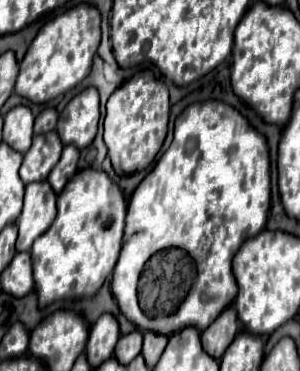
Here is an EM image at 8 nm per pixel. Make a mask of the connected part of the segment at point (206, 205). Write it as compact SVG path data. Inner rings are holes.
M204 101L188 105L174 125L174 139L168 151L160 157L154 169L144 177L128 201L125 218L124 243L120 259L112 275L112 293L118 301L120 311L128 321L132 321L142 331L154 331L162 335L178 333L186 327L206 329L222 309L230 307L238 287L232 275L232 257L244 243L244 239L258 235L266 227L266 217L270 209L270 155L264 135L250 127L246 117L242 117L234 107L222 101ZM194 139L196 149L186 153L186 143ZM172 247L194 253L198 261L198 275L184 301L170 315L148 317L138 301L138 281L147 260L158 251Z

